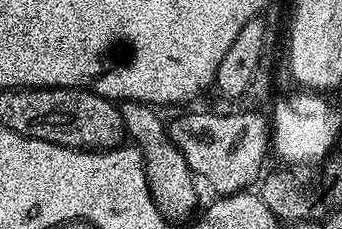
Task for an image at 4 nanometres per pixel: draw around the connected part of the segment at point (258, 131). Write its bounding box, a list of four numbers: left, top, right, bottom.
[166,112,270,196]

